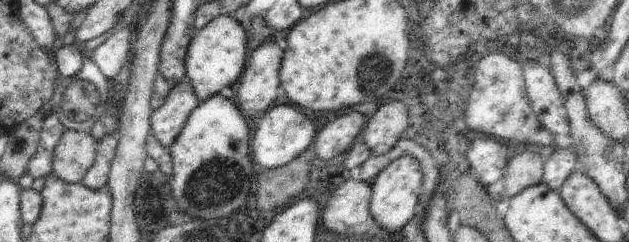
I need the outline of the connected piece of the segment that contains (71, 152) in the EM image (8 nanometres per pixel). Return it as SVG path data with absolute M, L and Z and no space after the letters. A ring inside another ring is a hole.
M67 130L54 149L51 173L70 184L81 182L96 158L96 144L90 133Z

